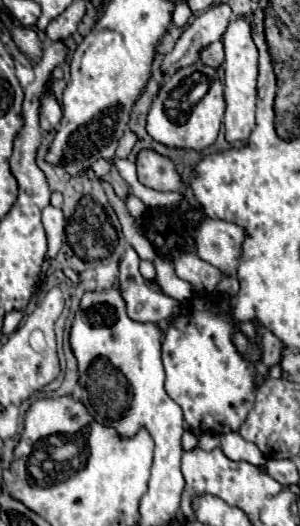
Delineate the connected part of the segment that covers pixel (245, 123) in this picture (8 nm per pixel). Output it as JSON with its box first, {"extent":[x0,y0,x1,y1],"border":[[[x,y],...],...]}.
{"extent":[222,17,258,143],"border":[[[244,17],[234,19],[226,35],[222,37],[224,43],[224,99],[226,99],[226,113],[224,113],[224,137],[228,143],[242,141],[246,143],[252,129],[254,129],[254,109],[256,109],[256,75],[258,75],[258,51],[250,37],[250,25]]]}

